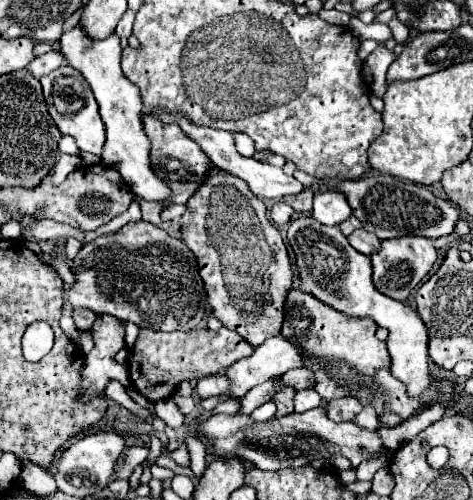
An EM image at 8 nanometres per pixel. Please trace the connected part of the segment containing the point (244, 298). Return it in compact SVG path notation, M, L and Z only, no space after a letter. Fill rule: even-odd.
M214 167L212 177L208 177L208 181L192 195L186 207L188 211L180 221L180 235L190 251L196 255L200 277L204 281L214 317L226 329L232 329L240 337L244 337L244 341L248 341L252 347L258 347L268 337L278 335L282 329L284 301L292 287L294 271L280 231L268 221L266 205L248 189L246 181Z

